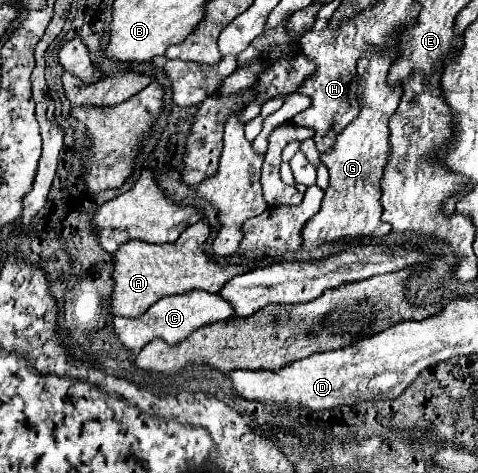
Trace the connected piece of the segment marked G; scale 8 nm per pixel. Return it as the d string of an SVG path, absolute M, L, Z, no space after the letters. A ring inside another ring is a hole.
M364 56L358 62L358 100L362 100L362 112L354 120L354 124L348 124L342 130L342 136L338 136L338 140L336 140L334 152L320 154L322 164L330 172L330 184L324 190L322 208L302 228L302 246L318 246L318 244L338 242L338 240L340 242L344 242L344 240L350 242L350 240L358 240L358 238L380 240L380 238L384 238L384 236L390 234L390 226L380 222L380 216L382 216L380 182L382 182L382 176L384 176L384 166L386 166L388 156L390 156L388 120L396 112L398 102L402 98L402 92L398 92L398 88L390 88L386 84L386 74L388 74L390 66L392 66L392 62L386 60L386 56Z

